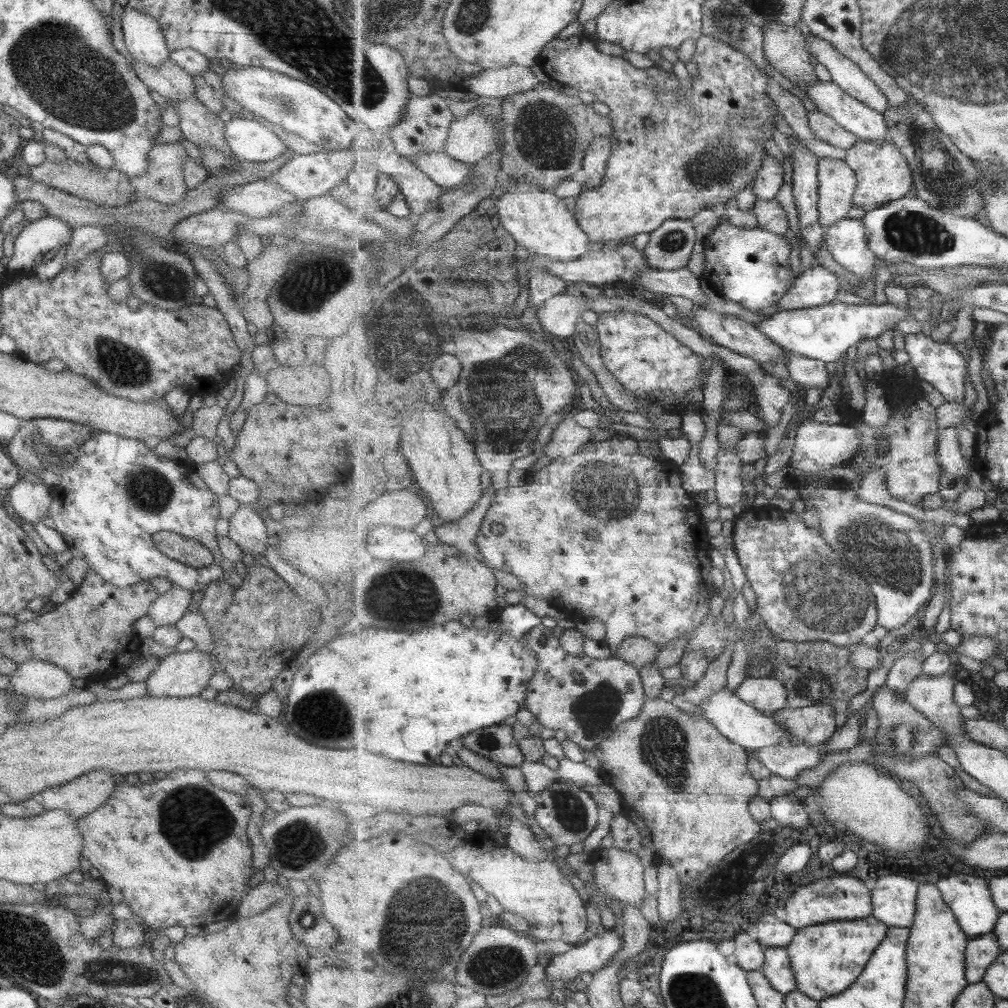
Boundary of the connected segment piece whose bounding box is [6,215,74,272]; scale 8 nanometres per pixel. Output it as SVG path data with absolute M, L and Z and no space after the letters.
M47 215L31 221L28 226L20 229L16 238L14 253L7 264L7 272L33 269L34 259L38 254L49 251L60 251L64 243L71 241L74 228L61 222L60 219Z

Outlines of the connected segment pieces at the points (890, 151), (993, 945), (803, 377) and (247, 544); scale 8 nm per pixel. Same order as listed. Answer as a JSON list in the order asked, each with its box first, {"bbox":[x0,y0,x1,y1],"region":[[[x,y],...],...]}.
[{"bbox":[847,140,915,213],"region":[[[860,140],[856,146],[849,149],[847,162],[857,171],[859,188],[855,203],[867,213],[882,208],[893,201],[908,196],[915,188],[915,177],[909,160],[896,143],[890,140]]]},{"bbox":[968,933,1005,983],"region":[[[995,933],[972,938],[968,949],[968,978],[971,983],[984,981],[990,967],[1005,952]]]},{"bbox":[788,351,835,388],"region":[[[788,351],[788,368],[791,378],[798,384],[806,388],[828,388],[830,382],[835,378],[830,378],[830,372],[826,368],[826,362],[816,360]]]},{"bbox":[229,505,270,556],"region":[[[240,505],[240,508],[229,518],[230,537],[242,550],[252,556],[266,554],[270,540],[266,534],[266,524],[262,516],[250,505]]]}]

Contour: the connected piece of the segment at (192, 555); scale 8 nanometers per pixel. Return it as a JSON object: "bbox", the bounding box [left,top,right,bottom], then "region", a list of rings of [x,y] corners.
{"bbox":[152,531,213,569],"region":[[[160,531],[153,535],[152,541],[162,554],[189,567],[199,569],[213,563],[211,550],[196,539],[175,532]]]}

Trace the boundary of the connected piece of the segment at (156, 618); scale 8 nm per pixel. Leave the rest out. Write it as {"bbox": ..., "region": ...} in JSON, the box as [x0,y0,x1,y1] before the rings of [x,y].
{"bbox":[147,586,192,627],"region":[[[173,586],[150,605],[147,615],[157,627],[174,625],[188,611],[188,606],[192,604],[192,594],[190,590]]]}

